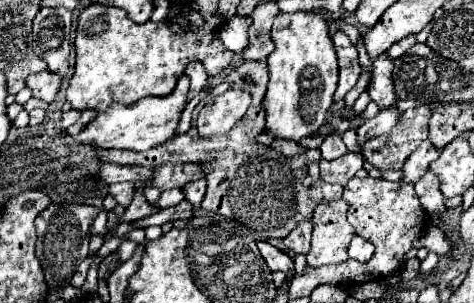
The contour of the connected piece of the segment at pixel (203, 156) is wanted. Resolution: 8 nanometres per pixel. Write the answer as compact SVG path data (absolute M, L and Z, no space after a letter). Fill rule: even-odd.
M246 61L242 67L232 69L224 81L212 89L212 91L195 107L192 112L191 127L182 133L172 137L170 141L152 147L148 151L136 153L136 151L98 151L108 163L118 163L118 165L144 165L144 167L158 167L164 163L200 163L202 171L206 173L206 181L210 181L210 193L204 195L202 201L202 209L204 211L212 211L212 213L220 213L224 217L230 217L242 225L246 225L248 229L252 229L258 235L266 235L268 239L284 239L298 223L302 221L310 221L312 213L316 209L318 203L328 203L328 201L336 201L342 197L342 185L330 185L324 183L318 175L318 161L320 161L320 151L318 149L308 149L302 155L296 157L286 157L266 145L258 145L256 143L256 135L260 135L264 131L264 121L266 121L266 113L262 107L264 95L266 95L266 85L268 85L268 63L266 61ZM227 89L246 89L252 95L252 103L250 109L246 111L246 115L234 125L234 131L228 131L226 135L218 135L218 137L210 137L204 139L198 135L196 119L200 110L208 104L214 97L226 92Z

